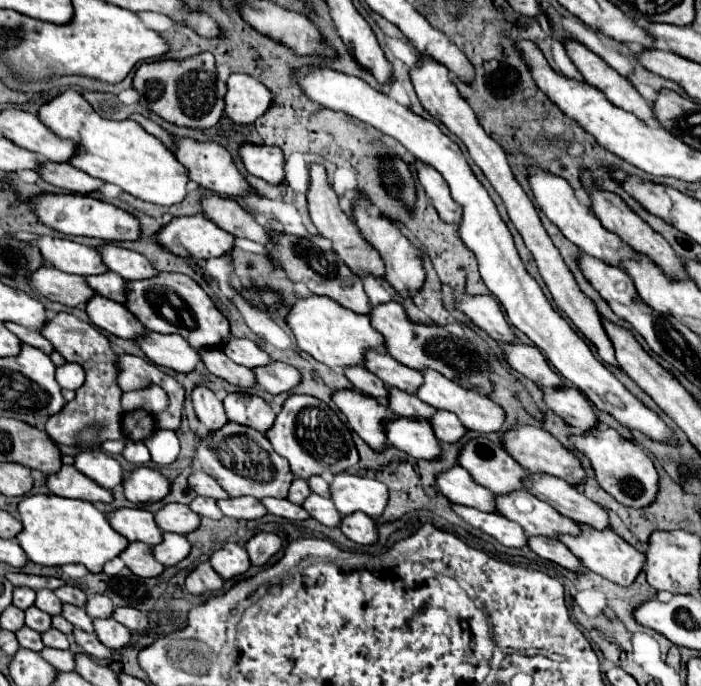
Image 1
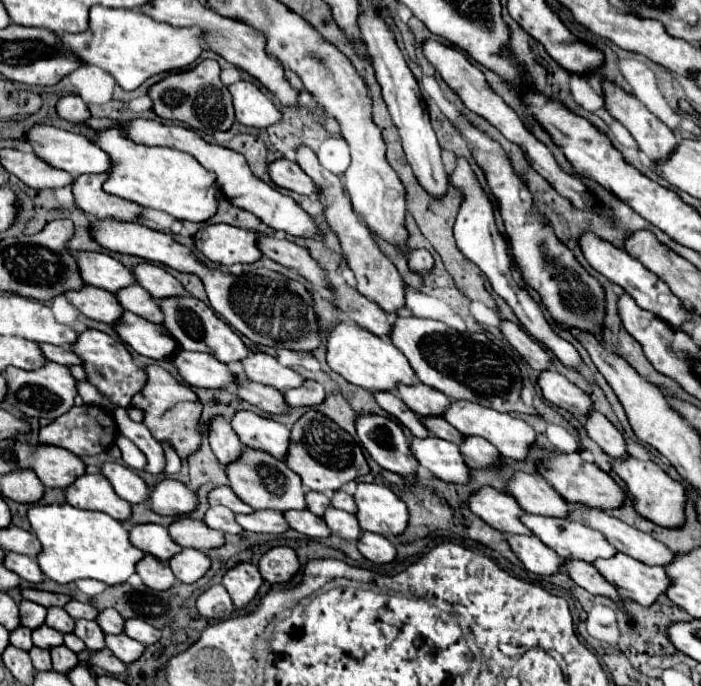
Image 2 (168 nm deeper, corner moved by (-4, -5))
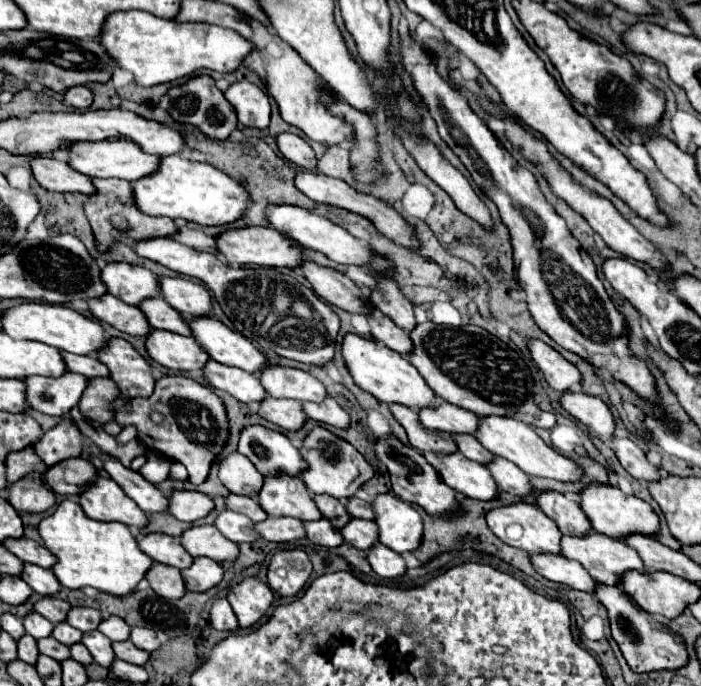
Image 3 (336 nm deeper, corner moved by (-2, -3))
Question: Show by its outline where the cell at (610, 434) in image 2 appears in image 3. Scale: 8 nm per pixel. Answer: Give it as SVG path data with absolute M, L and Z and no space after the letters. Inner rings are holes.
M613 436L611 438L611 450L615 452L615 456L619 458L621 466L637 480L659 480L659 468L649 464L649 460L645 458L645 452L631 442L629 438L621 438L621 436Z

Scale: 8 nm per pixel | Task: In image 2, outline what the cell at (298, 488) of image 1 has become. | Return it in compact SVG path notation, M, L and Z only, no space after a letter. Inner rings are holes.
M309 492L309 494L305 496L305 500L307 500L309 510L311 510L315 516L323 516L325 510L331 506L329 496L323 494L323 492Z

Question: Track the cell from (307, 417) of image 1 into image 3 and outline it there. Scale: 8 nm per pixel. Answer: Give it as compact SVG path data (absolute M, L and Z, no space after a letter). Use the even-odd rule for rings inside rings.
M315 426L305 438L303 438L303 448L301 456L307 462L307 468L301 472L301 480L307 486L309 492L313 494L329 494L339 500L347 500L357 492L361 484L365 484L375 472L371 464L357 452L355 446L345 442L343 438L335 436L323 426Z

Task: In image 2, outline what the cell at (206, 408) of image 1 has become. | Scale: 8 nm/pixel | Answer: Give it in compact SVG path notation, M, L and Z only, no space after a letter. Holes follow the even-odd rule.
M213 418L209 428L209 442L213 454L223 468L227 462L235 462L235 458L239 458L239 454L243 452L243 444L239 442L231 424L223 418Z

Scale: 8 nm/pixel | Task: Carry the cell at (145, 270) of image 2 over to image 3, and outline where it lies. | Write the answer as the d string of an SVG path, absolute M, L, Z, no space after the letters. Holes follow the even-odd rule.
M159 276L159 280L163 300L169 302L177 312L189 316L211 314L211 294L203 284L169 276Z

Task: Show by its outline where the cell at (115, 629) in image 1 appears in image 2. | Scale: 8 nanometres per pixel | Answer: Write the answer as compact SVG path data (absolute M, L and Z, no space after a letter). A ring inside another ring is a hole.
M109 634L109 636L105 636L105 644L125 664L131 664L131 662L139 660L143 650L145 650L145 646L141 646L141 642L135 642L127 634L119 634L119 636Z

